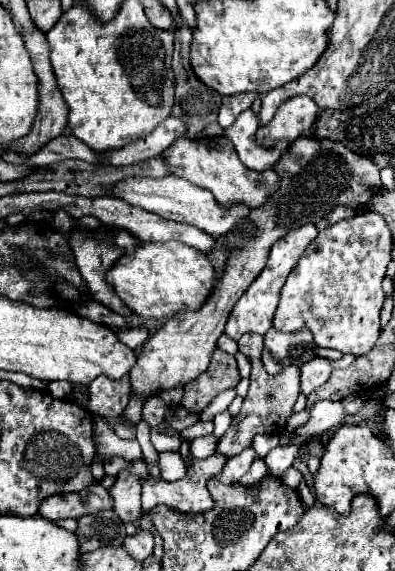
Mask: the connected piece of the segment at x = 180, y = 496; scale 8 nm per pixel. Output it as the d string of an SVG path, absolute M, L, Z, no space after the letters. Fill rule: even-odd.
M215 453L214 455L203 459L190 459L190 467L187 467L186 477L178 479L178 481L164 481L162 477L142 477L140 485L142 485L142 511L148 513L150 509L154 509L156 505L164 503L180 513L204 513L208 509L212 509L214 501L208 493L206 486L207 480L210 477L218 474L224 467L227 458L221 454Z

